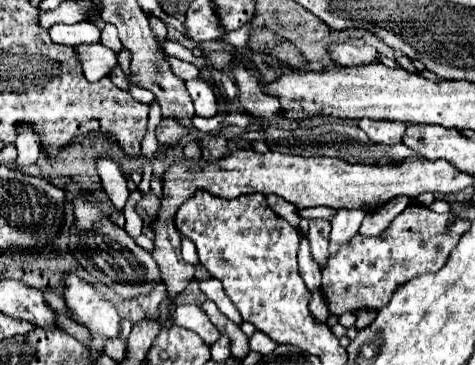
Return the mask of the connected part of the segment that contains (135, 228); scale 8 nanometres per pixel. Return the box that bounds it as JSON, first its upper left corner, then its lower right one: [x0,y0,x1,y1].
[124,189,144,236]

